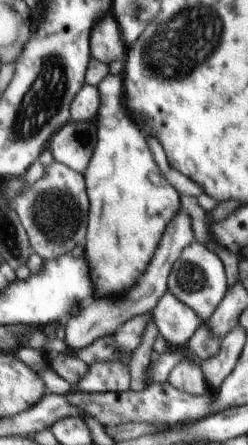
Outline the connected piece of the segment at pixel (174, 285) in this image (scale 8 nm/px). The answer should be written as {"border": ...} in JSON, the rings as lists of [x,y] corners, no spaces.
{"border":[[[194,240],[182,250],[174,262],[168,277],[168,291],[180,302],[187,304],[202,320],[210,319],[219,308],[220,300],[227,295],[230,285],[227,283],[226,265],[223,259],[207,245]]]}

